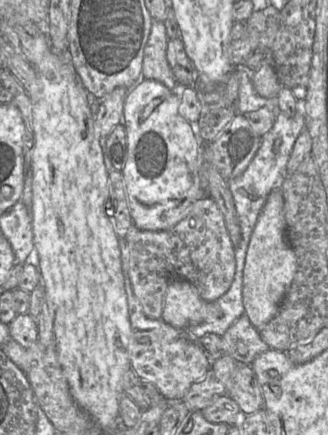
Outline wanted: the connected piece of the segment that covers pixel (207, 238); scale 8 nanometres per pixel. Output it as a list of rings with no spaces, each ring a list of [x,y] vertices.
[[[209,195],[197,200],[185,218],[172,228],[150,231],[132,225],[123,239],[129,247],[132,290],[148,318],[161,318],[166,290],[173,278],[190,282],[206,302],[216,302],[228,291],[234,279],[235,248],[225,218]]]

